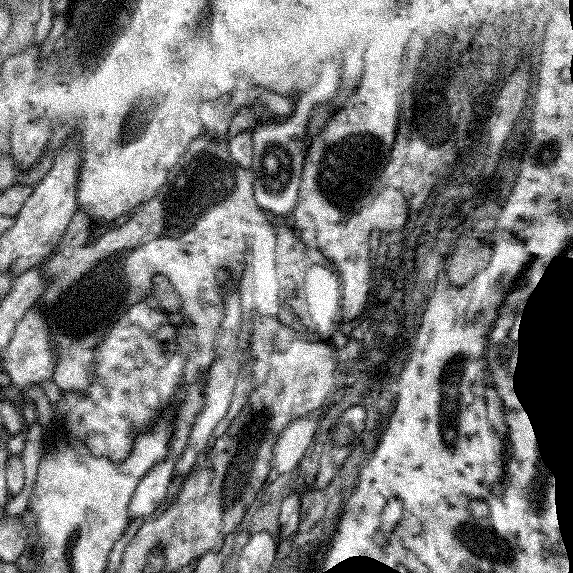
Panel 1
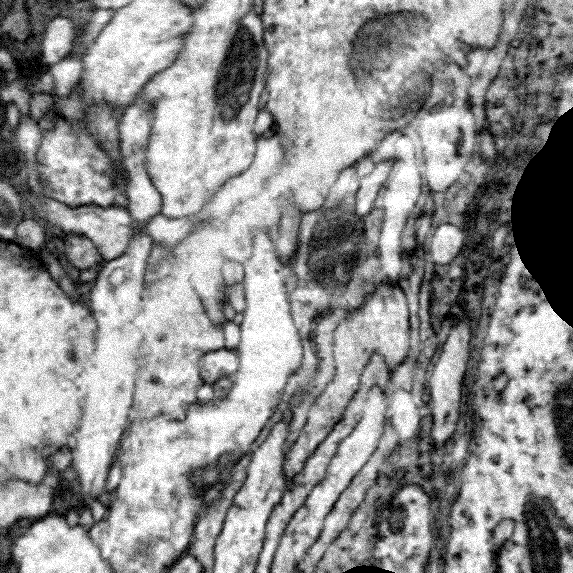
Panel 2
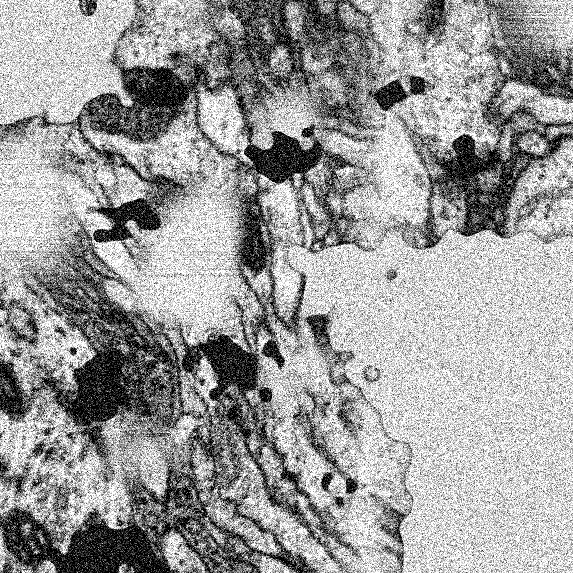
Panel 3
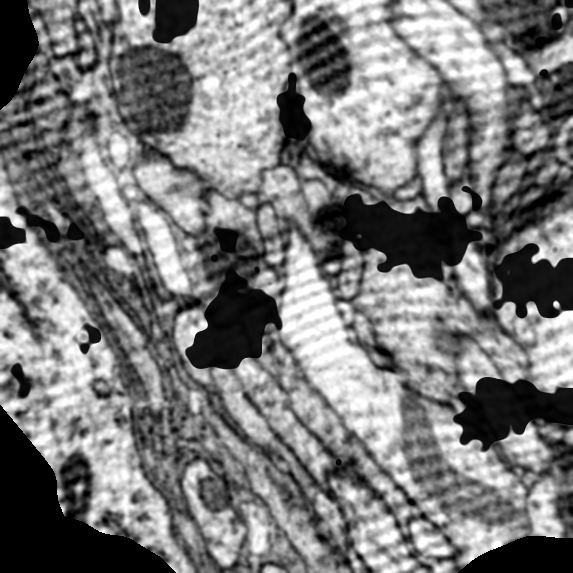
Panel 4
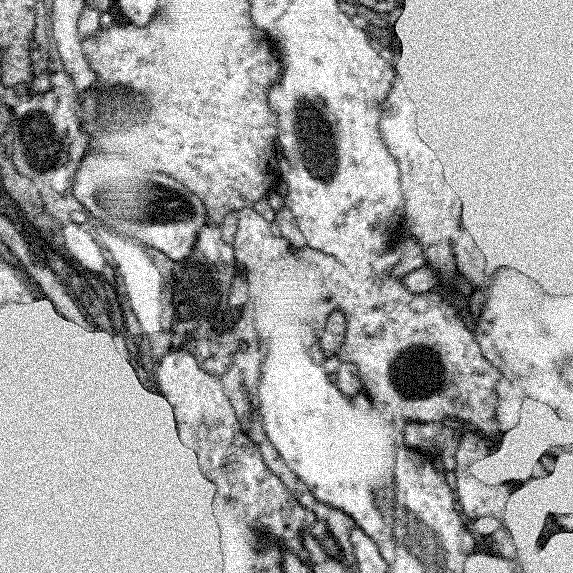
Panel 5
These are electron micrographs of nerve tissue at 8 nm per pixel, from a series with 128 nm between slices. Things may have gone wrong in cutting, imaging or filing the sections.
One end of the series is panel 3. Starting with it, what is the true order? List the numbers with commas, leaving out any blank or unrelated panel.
3, 2, 4, 5, 1

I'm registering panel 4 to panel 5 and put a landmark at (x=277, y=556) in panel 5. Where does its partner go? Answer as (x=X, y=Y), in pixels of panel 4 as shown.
(x=321, y=519)

